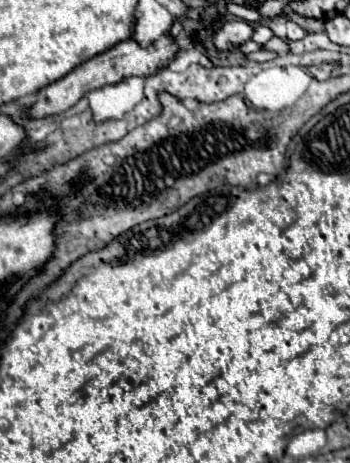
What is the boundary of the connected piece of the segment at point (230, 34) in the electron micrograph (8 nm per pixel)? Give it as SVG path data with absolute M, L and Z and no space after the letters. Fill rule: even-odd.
M232 19L232 21L224 21L212 35L216 49L228 49L232 51L234 45L244 43L252 37L252 25L242 21L242 19Z

